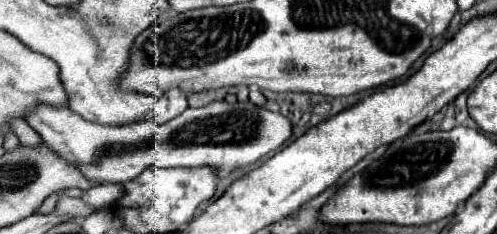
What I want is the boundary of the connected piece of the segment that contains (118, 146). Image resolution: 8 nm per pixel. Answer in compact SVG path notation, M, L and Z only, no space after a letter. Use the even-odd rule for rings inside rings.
M217 100L201 108L187 108L183 114L161 126L149 120L125 126L89 124L89 120L77 116L71 112L71 108L51 104L37 104L37 108L33 108L25 120L53 152L75 164L85 178L111 184L125 184L151 166L209 166L217 176L229 176L239 168L255 164L269 152L275 152L293 134L289 118L285 118L281 112L273 112L251 102L229 104L225 100Z

